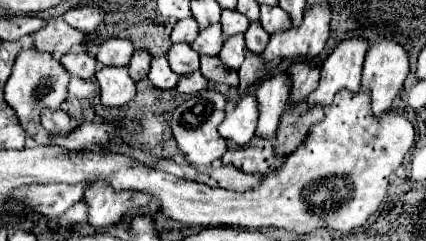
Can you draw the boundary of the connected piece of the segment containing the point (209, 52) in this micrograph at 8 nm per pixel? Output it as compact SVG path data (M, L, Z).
M212 24L208 28L204 28L198 38L194 40L192 48L202 56L218 56L218 52L222 50L222 44L224 44L224 36L222 36L222 30L220 30L220 24Z

